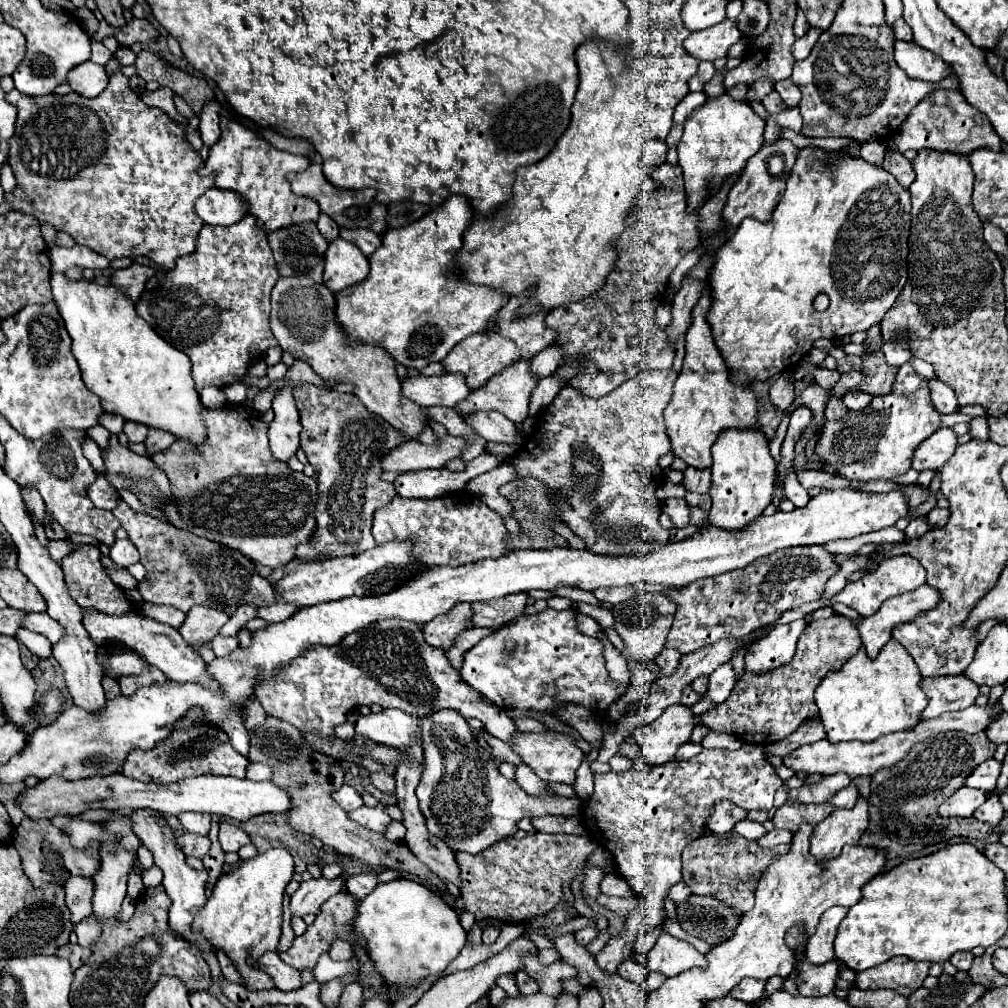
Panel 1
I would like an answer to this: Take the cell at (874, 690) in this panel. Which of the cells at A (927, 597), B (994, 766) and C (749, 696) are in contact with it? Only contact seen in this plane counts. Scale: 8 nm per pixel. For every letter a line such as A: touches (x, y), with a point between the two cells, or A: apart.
A: touches (877, 654)
B: apart
C: touches (826, 675)

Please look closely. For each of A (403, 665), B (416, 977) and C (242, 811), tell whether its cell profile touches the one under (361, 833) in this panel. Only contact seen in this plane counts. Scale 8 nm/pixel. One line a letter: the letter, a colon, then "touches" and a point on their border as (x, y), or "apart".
A: touches (286, 721)
B: touches (436, 892)
C: touches (286, 792)

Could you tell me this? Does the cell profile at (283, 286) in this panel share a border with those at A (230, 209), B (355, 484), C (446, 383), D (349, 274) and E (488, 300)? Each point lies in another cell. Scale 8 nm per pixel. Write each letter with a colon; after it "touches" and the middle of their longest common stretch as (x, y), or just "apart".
A: apart
B: touches (379, 415)
C: touches (410, 399)
D: touches (328, 287)
E: touches (358, 341)

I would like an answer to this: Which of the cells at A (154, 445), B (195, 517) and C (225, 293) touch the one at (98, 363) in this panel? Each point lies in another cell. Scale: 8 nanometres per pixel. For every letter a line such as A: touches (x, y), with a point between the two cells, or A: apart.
A: touches (164, 431)
B: touches (205, 438)
C: touches (168, 343)

